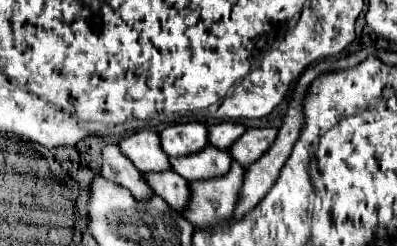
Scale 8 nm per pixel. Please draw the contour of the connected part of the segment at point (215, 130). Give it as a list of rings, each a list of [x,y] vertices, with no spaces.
[[[220,122],[208,128],[208,142],[220,148],[230,148],[232,142],[240,138],[240,134],[246,132],[246,126],[234,124],[234,122]]]

